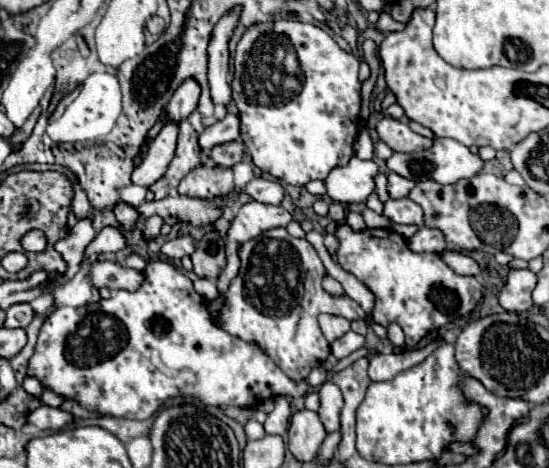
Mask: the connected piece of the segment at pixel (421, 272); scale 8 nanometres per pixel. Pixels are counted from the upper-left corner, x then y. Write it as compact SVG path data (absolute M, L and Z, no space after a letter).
M338 223L334 235L338 237L338 263L350 271L358 281L362 281L376 297L374 303L374 311L372 317L376 323L380 325L388 325L392 321L396 321L404 333L406 333L406 345L414 347L426 333L432 331L432 325L444 327L456 319L464 319L480 301L482 297L482 283L474 277L462 277L458 273L454 273L438 253L416 253L408 247L408 241L392 231L392 229L364 229L364 231L354 231L350 229L346 223Z

